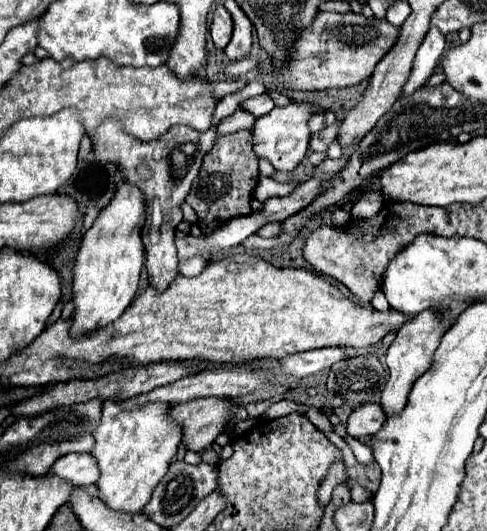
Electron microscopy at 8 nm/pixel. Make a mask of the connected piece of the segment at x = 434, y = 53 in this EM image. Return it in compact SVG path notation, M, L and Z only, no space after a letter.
M432 27L416 52L410 79L404 87L404 95L414 93L428 81L428 77L434 73L434 67L436 67L440 55L444 53L444 43L446 43L444 35L438 31L438 27Z

